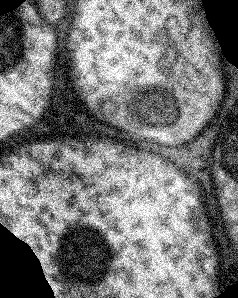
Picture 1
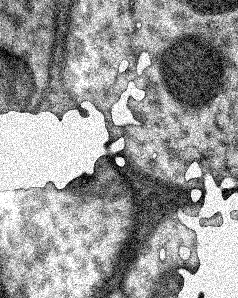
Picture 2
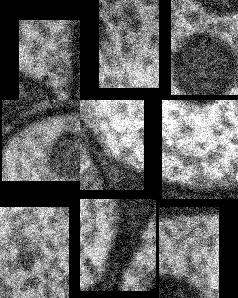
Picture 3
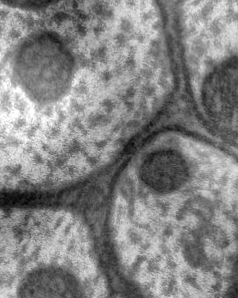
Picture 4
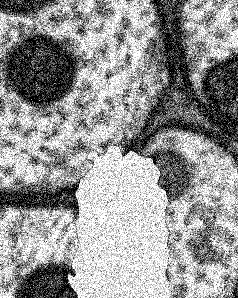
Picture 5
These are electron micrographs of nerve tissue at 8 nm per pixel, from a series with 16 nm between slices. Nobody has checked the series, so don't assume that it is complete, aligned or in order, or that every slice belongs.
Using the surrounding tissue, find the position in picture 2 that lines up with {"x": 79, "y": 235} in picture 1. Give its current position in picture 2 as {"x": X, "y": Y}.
{"x": 189, "y": 98}

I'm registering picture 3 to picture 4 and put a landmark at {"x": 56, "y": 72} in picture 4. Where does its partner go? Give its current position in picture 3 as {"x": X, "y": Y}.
{"x": 191, "y": 69}

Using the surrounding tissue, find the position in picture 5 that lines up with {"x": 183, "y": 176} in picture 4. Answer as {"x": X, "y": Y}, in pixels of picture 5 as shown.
{"x": 185, "y": 181}

